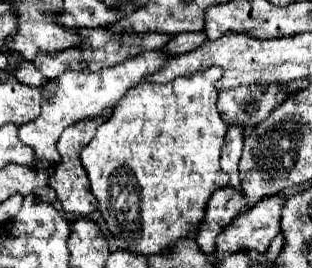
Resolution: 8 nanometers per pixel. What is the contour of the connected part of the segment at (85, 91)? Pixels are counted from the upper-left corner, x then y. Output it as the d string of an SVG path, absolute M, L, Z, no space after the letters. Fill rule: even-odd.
M150 50L150 52L138 54L136 58L122 62L120 66L104 68L98 72L88 72L88 70L64 72L64 74L60 74L60 78L48 80L48 84L42 86L42 90L40 90L42 92L42 114L36 120L20 126L20 130L18 130L20 142L24 142L26 146L30 146L34 150L34 156L36 156L34 168L42 170L42 168L58 166L60 154L56 150L56 144L58 144L58 138L64 128L68 128L84 118L102 114L106 108L114 106L126 94L126 90L136 86L148 74L154 74L166 62L168 62L168 56L162 50Z

